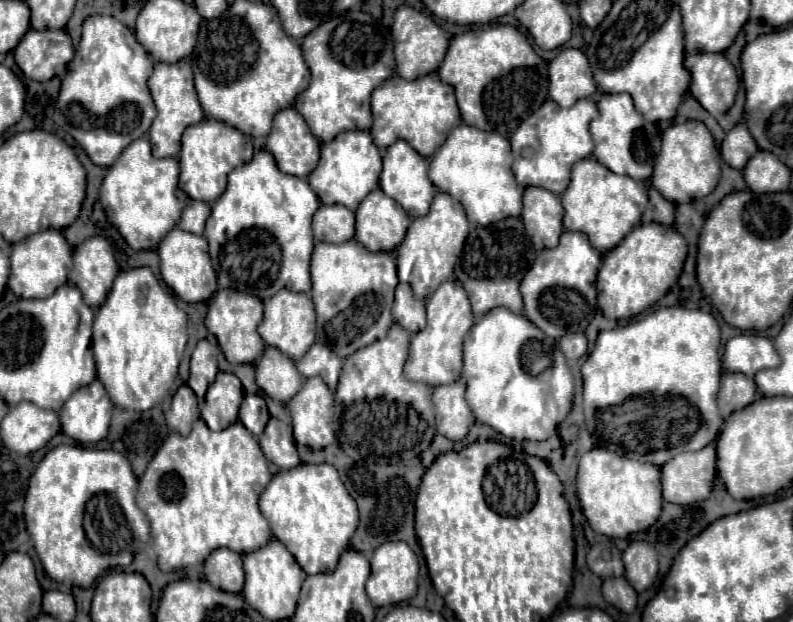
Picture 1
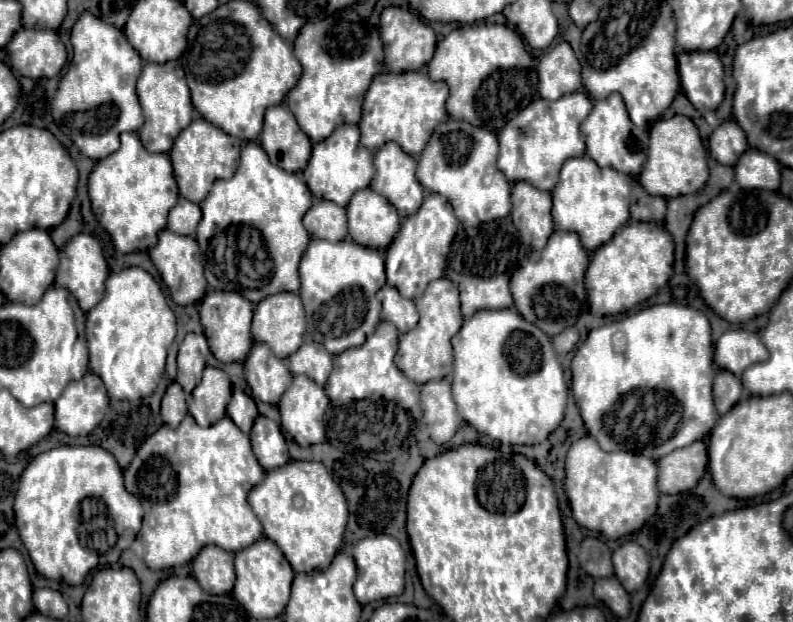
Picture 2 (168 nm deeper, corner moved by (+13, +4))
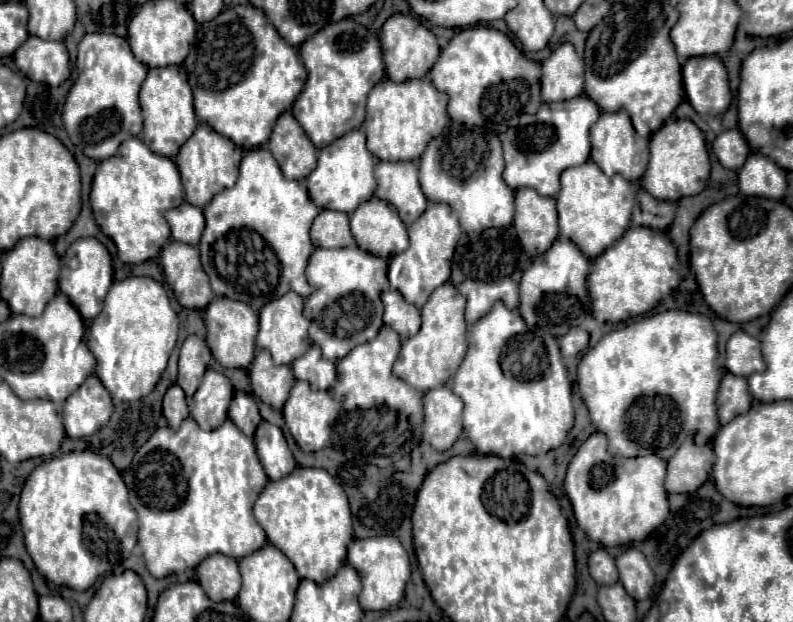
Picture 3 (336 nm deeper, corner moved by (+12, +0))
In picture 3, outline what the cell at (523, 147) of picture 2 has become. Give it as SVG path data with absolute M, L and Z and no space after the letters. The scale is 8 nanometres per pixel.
M576 96L558 104L542 104L536 114L522 114L514 132L501 134L506 170L503 179L514 190L534 188L542 196L556 196L560 174L566 168L580 166L590 156L590 128L598 120L600 108L588 96Z

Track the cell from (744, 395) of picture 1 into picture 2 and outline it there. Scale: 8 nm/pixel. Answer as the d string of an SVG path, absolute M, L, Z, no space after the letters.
M725 370L717 372L713 380L713 400L715 400L715 408L719 414L729 412L739 402L741 392L743 392L743 386L737 376Z

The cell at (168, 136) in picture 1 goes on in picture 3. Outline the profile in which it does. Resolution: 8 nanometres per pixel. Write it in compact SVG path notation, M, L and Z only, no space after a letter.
M182 66L150 68L140 90L140 106L144 116L144 130L140 138L148 144L154 154L174 158L178 148L194 134L196 114L192 106L192 90L188 84L186 70Z

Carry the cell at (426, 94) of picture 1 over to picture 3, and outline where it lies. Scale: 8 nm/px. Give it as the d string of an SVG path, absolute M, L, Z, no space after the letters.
M384 78L378 82L366 102L366 120L364 120L364 132L368 136L368 150L378 158L378 160L418 160L426 148L426 144L434 138L440 136L442 130L448 126L448 114L446 114L446 104L448 96L438 92L434 84L428 78L420 80L406 80L402 84L392 82L390 78Z

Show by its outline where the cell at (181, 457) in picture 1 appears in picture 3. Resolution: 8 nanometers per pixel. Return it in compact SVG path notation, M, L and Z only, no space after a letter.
M186 418L182 426L176 430L176 434L182 436L182 460L186 460L186 472L190 472L190 496L194 496L194 500L184 500L178 482L174 482L174 464L166 464L166 426L158 428L148 438L148 442L136 452L132 466L126 472L122 472L122 478L130 494L128 502L136 510L140 522L138 544L142 548L146 568L154 578L164 578L170 576L172 572L182 574L190 568L196 568L206 556L216 552L224 556L242 558L266 546L266 534L252 514L254 500L268 484L268 476L256 456L254 440L244 436L232 420L226 420L218 430L208 434L206 430L198 428L198 424L192 418Z

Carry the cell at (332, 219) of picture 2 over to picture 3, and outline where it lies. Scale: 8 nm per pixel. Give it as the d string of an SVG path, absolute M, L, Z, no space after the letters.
M322 210L310 228L310 238L312 238L312 244L318 248L354 246L354 238L348 224L348 214Z

